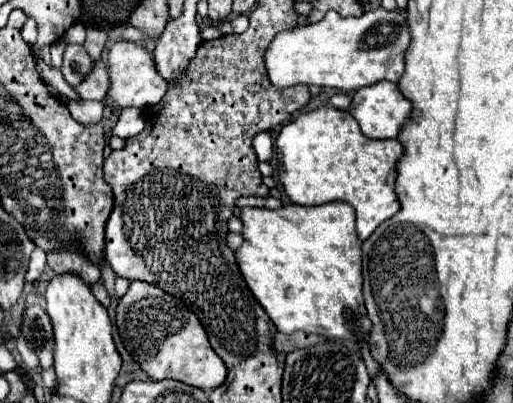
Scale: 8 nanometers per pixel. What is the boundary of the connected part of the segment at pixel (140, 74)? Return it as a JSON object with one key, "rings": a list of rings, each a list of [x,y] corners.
{"rings":[[[117,41],[109,49],[109,91],[105,97],[105,105],[115,109],[125,109],[125,107],[149,107],[161,101],[161,97],[167,91],[165,79],[157,73],[153,65],[153,55],[145,51],[145,47],[129,41]]]}

